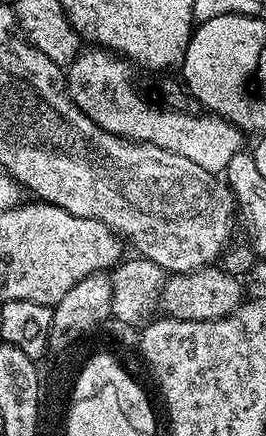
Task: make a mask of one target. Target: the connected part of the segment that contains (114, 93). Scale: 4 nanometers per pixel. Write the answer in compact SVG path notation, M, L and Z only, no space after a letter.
M91 46L80 51L73 63L66 65L65 79L67 92L71 101L86 116L115 136L124 136L127 140L138 140L140 144L161 146L161 150L169 150L189 158L189 162L197 162L201 170L209 170L216 174L226 173L233 154L244 151L244 133L218 114L191 115L187 111L172 111L166 106L154 108L143 101L139 88L135 85L135 72L130 60L116 56L98 46Z

